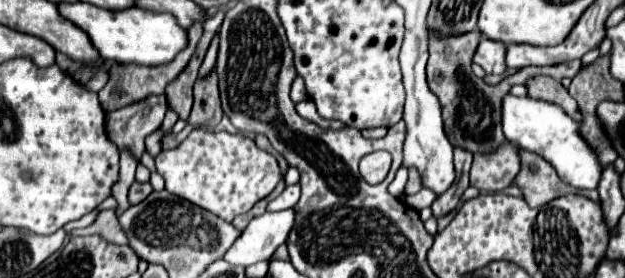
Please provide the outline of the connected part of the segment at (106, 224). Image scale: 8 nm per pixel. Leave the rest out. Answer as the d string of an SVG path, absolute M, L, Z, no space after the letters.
M111 209L109 211L101 211L97 215L97 219L89 227L73 231L73 233L75 235L99 235L99 237L103 237L109 243L127 245L127 237L123 235L123 229L117 223L117 215Z

